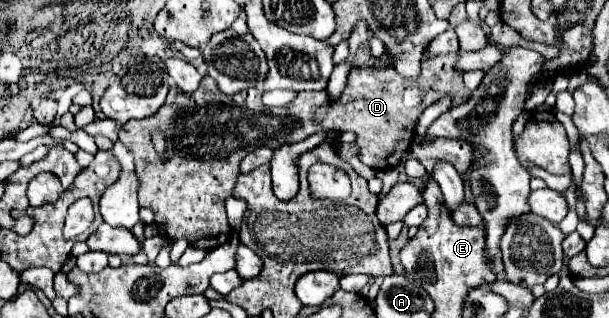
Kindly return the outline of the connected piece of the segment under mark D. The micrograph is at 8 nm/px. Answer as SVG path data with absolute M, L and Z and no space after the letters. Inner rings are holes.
M455 53L423 59L419 79L403 79L393 67L355 67L347 79L345 91L335 101L329 99L325 89L301 91L289 105L275 107L275 109L261 109L261 111L247 107L247 101L255 101L255 93L257 93L257 101L261 101L261 93L257 89L241 91L239 95L225 95L217 89L217 83L211 77L203 77L199 89L193 93L185 93L185 91L179 91L179 87L171 87L165 105L155 115L145 117L145 119L131 119L119 131L119 141L135 157L135 167L137 167L135 171L139 177L139 205L149 207L155 213L155 223L167 223L169 239L187 237L189 245L193 247L215 249L223 243L223 235L227 239L231 231L223 201L231 195L237 175L239 175L239 163L247 155L249 149L257 149L261 145L277 149L285 143L299 143L319 131L337 131L337 133L353 131L357 135L355 145L359 147L359 161L363 161L365 165L373 169L395 167L401 161L401 155L411 145L415 119L421 115L421 111L427 105L435 103L447 93L453 95L455 99L453 105L463 103L471 95L471 91L463 91L461 73L451 71L451 63L455 63ZM157 131L161 131L167 137L169 159L163 159L161 155L157 155L153 147L151 135Z

